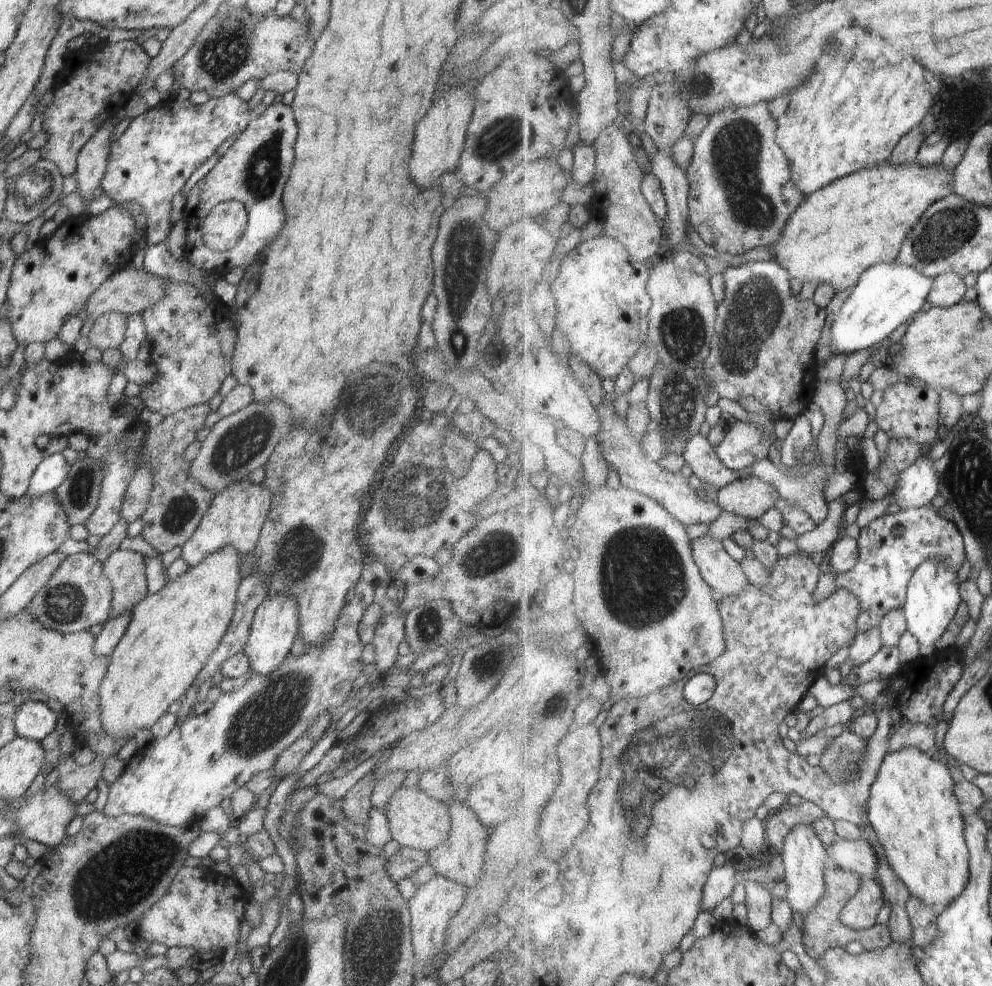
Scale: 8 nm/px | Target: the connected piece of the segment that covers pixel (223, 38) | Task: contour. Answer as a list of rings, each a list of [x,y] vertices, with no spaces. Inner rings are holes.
[[[246,6],[217,12],[208,20],[192,46],[171,67],[176,86],[192,94],[206,91],[210,98],[236,93],[250,79],[262,80],[280,70],[298,74],[312,54],[308,22],[290,16],[280,17],[274,10],[266,16],[252,16]]]

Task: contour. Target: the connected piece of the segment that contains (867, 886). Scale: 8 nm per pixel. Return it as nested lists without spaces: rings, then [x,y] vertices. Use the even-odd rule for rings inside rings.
[[[877,878],[864,879],[858,895],[842,912],[842,920],[853,929],[874,928],[878,924],[878,914],[887,904],[884,888]]]

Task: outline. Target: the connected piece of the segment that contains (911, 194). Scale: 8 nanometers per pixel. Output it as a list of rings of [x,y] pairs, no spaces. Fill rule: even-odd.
[[[890,160],[876,166],[876,168],[866,168],[856,174],[841,178],[830,184],[829,187],[821,191],[814,192],[794,212],[794,220],[790,220],[790,226],[786,228],[786,236],[776,244],[776,248],[771,248],[773,260],[778,260],[782,266],[786,266],[796,280],[808,284],[812,280],[830,282],[834,284],[838,291],[852,290],[858,286],[862,277],[876,264],[882,262],[895,262],[902,254],[906,240],[909,239],[910,232],[921,222],[922,216],[926,214],[938,202],[956,194],[957,185],[954,184],[956,169],[950,170],[943,163],[920,164],[918,160],[910,164],[892,164]]]

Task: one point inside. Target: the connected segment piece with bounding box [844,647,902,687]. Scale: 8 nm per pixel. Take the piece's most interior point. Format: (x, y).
(884, 665)

